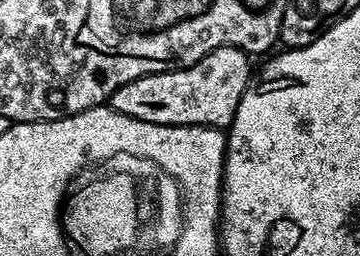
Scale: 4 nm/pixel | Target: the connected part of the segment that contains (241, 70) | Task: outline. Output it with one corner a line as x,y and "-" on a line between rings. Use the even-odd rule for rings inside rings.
220,46
204,58
200,58
200,62
187,68
177,68
174,72
153,72
122,84
120,90
111,94
108,104
120,114
128,114
128,118
140,118
140,122
156,122
172,126
208,126
226,130
234,121
236,106
240,106
240,98
252,83
250,60
251,57
240,48

